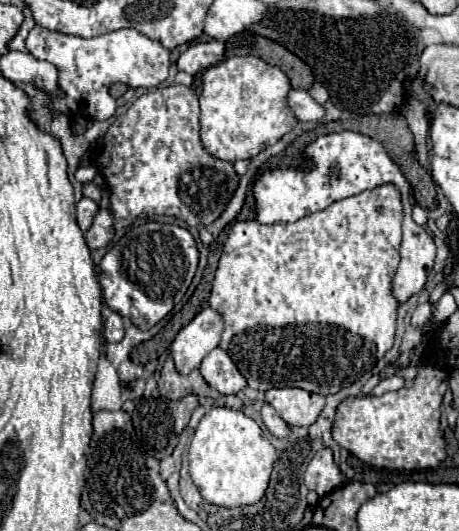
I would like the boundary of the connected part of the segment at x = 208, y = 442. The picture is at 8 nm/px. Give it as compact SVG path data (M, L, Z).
M211 408L195 428L189 444L189 474L201 496L223 508L241 508L259 502L269 486L275 448L255 420L231 408Z

